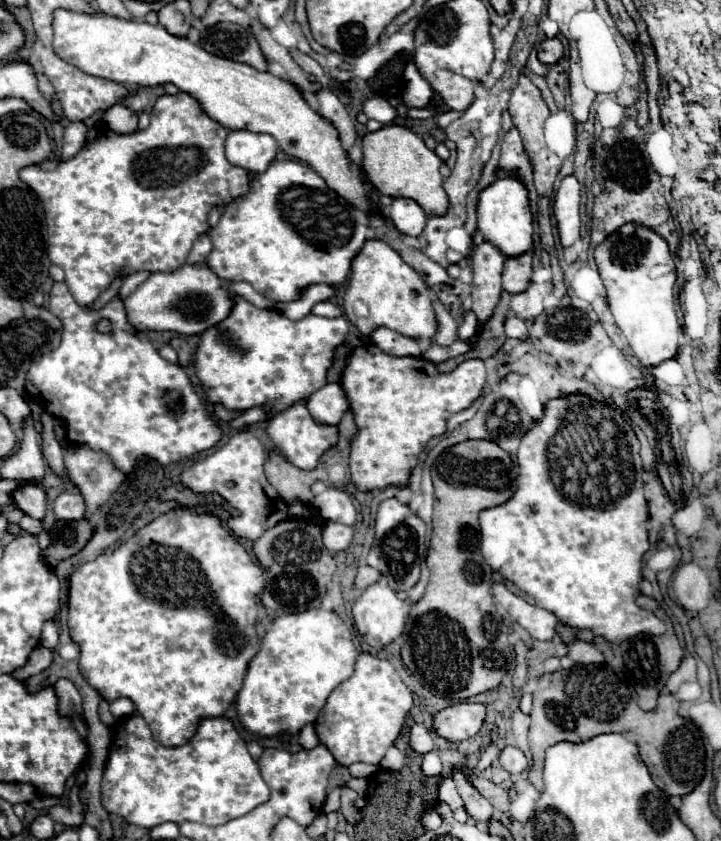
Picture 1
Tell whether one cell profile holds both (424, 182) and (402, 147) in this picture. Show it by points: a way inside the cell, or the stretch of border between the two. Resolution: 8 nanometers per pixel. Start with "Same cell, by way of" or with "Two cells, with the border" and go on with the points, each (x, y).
Same cell, by way of (415, 165)

